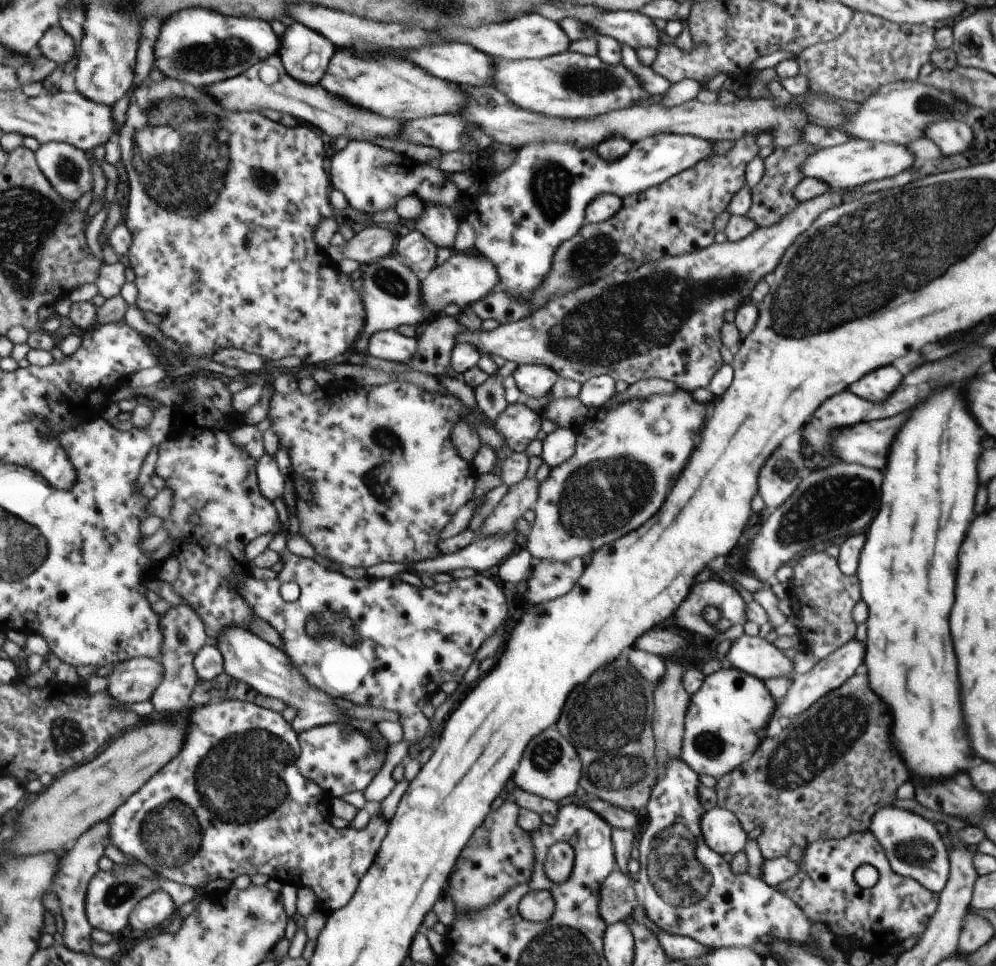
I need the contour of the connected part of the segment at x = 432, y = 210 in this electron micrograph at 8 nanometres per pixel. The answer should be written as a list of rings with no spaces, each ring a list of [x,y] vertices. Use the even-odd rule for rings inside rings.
[[[423,205],[420,217],[414,221],[411,228],[417,229],[427,240],[437,248],[453,250],[455,232],[459,220],[449,207],[439,205]]]

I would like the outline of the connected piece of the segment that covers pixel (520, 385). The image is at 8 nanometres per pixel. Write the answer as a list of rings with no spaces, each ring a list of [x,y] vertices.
[[[538,364],[518,365],[511,375],[522,397],[533,399],[545,396],[558,377],[550,368]]]

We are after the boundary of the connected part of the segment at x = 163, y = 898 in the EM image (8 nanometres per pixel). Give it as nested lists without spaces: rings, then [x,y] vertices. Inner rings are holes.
[[[157,890],[134,908],[130,916],[130,925],[142,931],[151,930],[163,924],[167,918],[171,918],[175,907],[173,898],[167,892]]]

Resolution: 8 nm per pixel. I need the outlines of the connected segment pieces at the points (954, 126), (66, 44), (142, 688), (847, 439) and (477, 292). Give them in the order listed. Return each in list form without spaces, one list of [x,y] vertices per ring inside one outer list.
[[[940,120],[930,123],[924,129],[924,136],[932,140],[945,156],[963,154],[975,136],[974,128],[971,128],[963,121]]]
[[[51,27],[46,35],[39,41],[39,50],[59,65],[67,64],[69,60],[77,57],[78,47],[75,40],[63,28]]]
[[[135,657],[116,664],[107,676],[107,689],[122,704],[147,702],[152,699],[165,675],[166,668],[161,660]]]
[[[899,414],[887,420],[857,423],[853,427],[843,427],[832,441],[832,453],[840,461],[867,464],[875,470],[883,470],[887,464],[889,444],[905,424],[907,414]]]
[[[452,254],[443,262],[435,265],[428,273],[420,276],[420,302],[428,315],[441,312],[447,304],[456,304],[461,310],[467,305],[482,299],[492,289],[498,287],[498,273],[494,265],[482,254],[468,256],[467,254]]]

